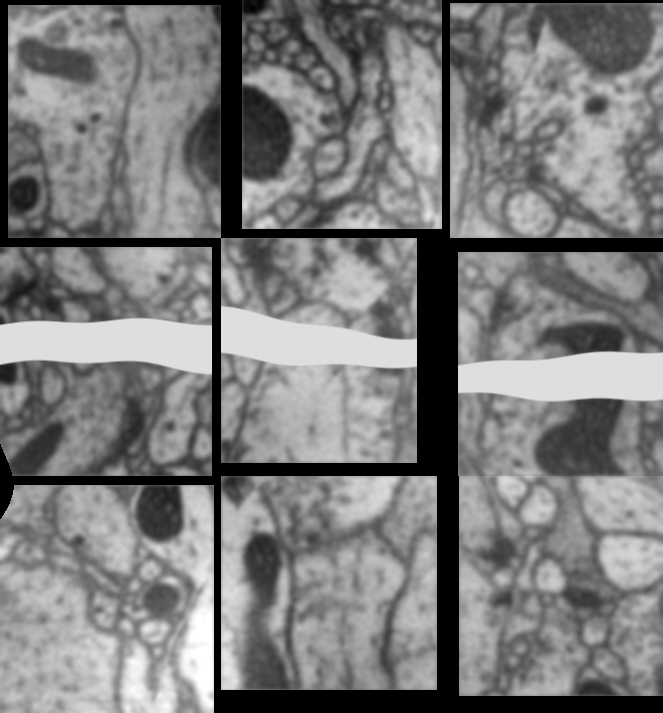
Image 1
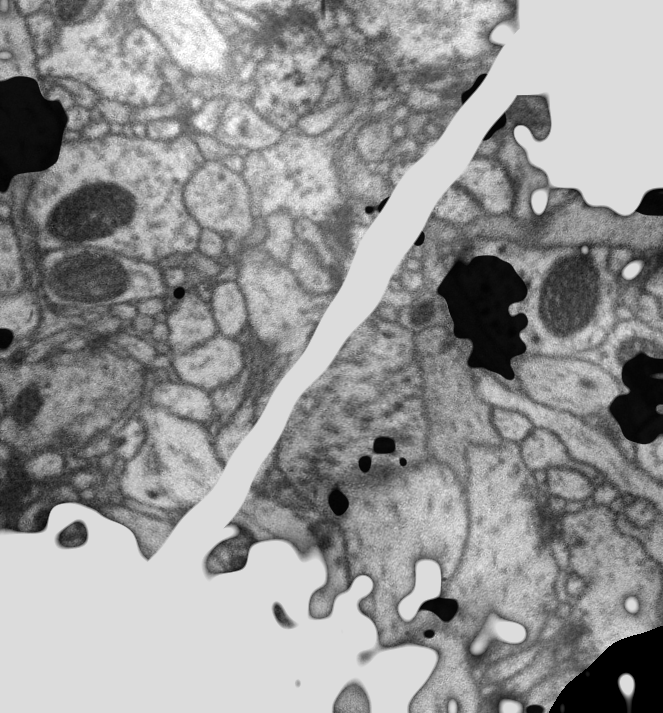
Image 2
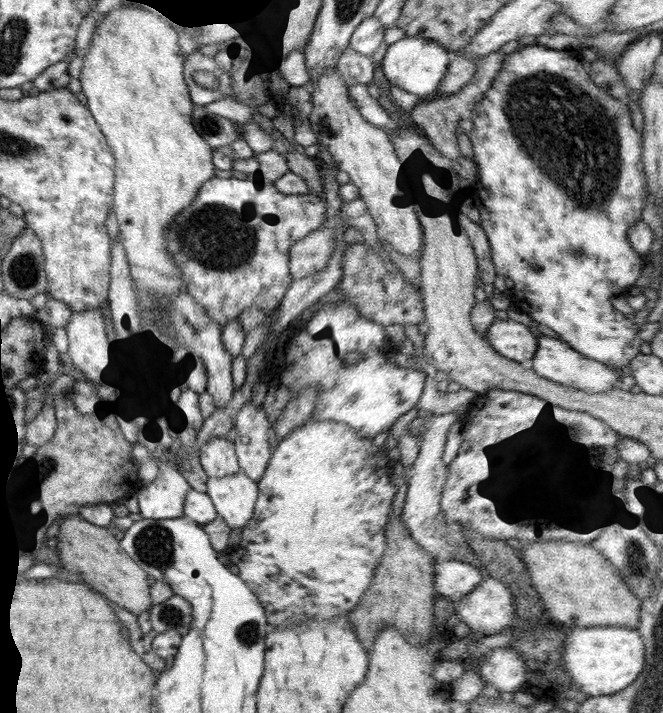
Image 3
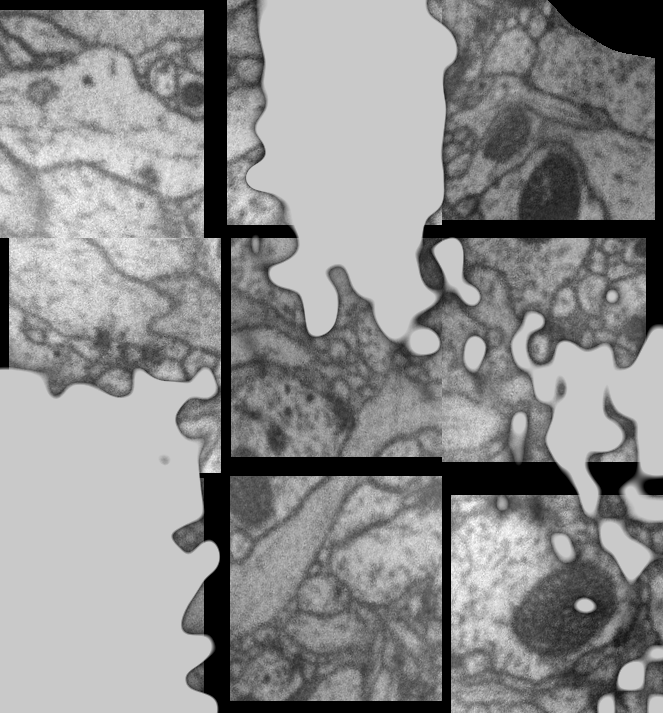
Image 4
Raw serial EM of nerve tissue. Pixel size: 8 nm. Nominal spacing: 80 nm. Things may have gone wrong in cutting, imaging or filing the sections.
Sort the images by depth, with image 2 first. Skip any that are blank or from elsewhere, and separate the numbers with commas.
2, 4, 3, 1

